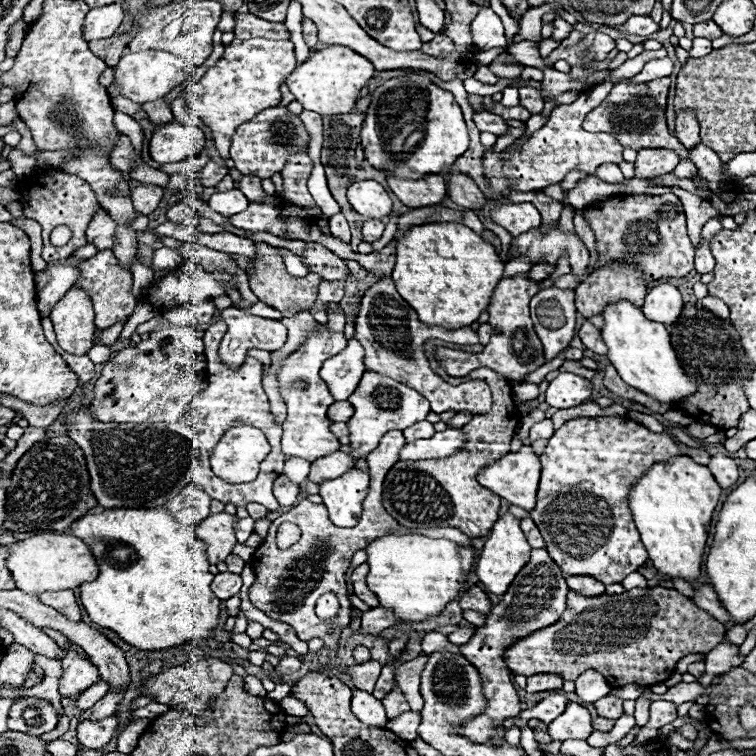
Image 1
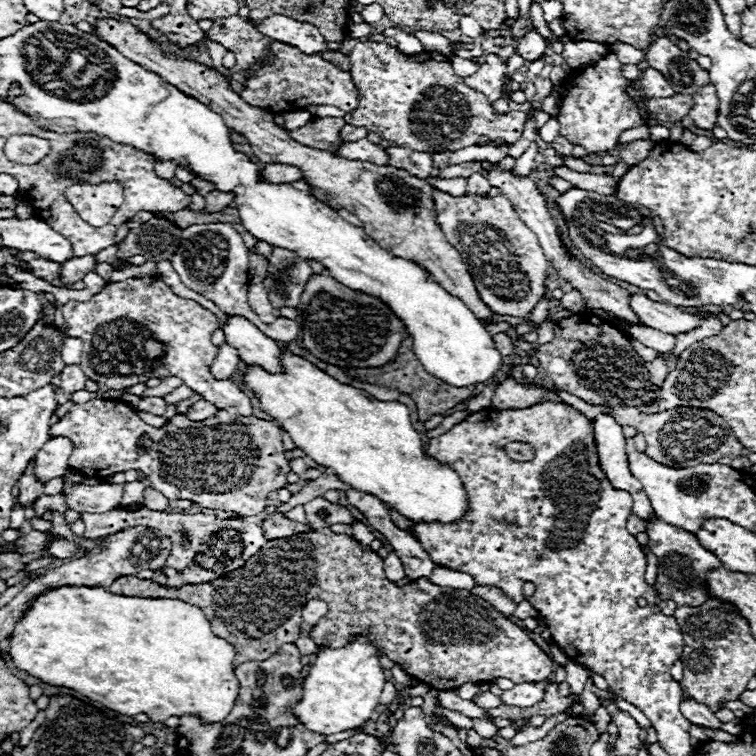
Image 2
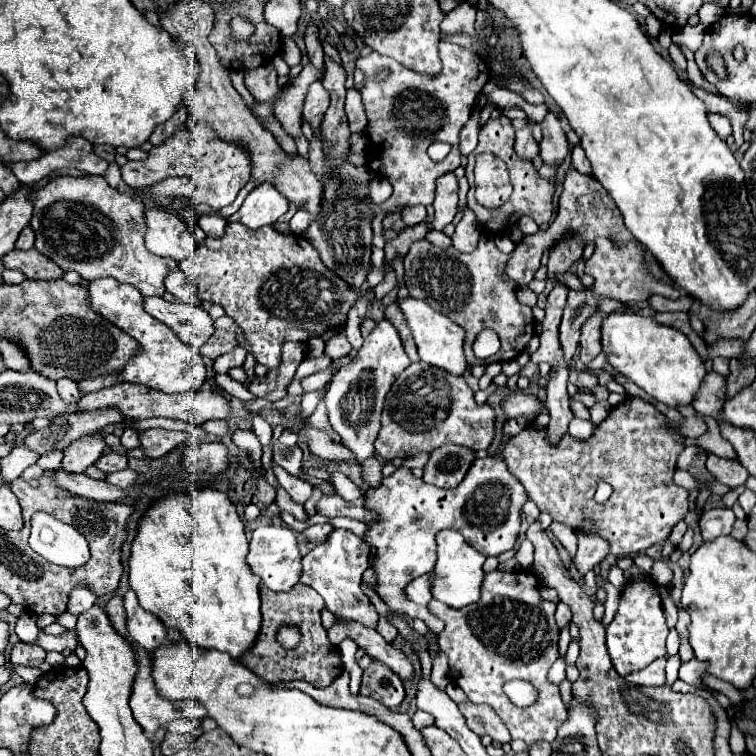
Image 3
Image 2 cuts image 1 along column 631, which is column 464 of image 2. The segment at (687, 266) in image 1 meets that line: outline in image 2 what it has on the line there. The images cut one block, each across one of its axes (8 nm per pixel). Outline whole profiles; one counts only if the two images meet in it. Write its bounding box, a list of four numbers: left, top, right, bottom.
[434,190,550,318]

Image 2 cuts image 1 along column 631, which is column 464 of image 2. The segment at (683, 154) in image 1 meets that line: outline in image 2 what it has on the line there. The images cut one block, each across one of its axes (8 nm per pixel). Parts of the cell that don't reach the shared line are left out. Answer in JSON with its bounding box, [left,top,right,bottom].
[350,42,526,152]

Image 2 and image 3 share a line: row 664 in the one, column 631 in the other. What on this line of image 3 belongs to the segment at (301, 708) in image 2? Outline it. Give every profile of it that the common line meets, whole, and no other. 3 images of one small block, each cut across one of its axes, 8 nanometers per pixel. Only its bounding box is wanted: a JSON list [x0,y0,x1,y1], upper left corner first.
[602,312,706,408]

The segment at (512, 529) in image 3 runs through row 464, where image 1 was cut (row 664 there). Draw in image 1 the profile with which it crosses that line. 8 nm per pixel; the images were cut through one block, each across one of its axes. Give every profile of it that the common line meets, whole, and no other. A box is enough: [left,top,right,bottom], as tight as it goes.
[456,548,568,744]

